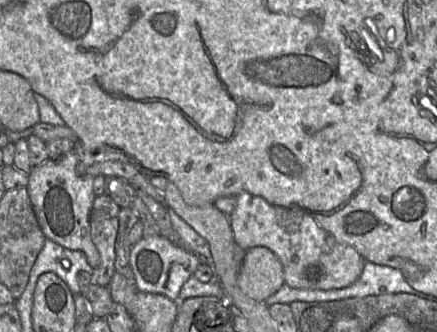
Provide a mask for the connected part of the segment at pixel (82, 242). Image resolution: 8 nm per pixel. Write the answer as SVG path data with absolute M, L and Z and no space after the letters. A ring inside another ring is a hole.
M77 138L77 146L60 159L47 159L33 167L28 174L27 191L45 237L67 249L82 251L90 266L96 269L100 255L90 234L90 213L96 197L93 191L95 176L78 173L79 146Z

